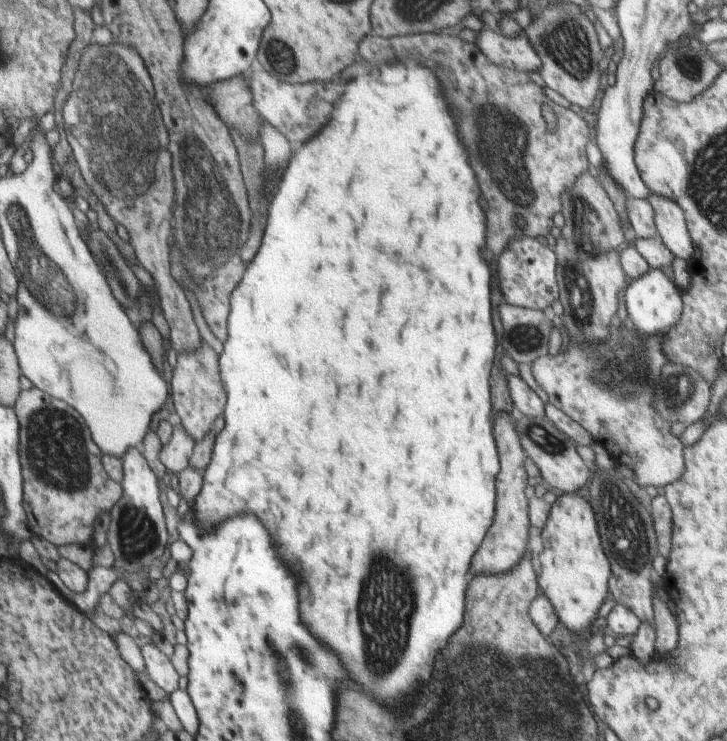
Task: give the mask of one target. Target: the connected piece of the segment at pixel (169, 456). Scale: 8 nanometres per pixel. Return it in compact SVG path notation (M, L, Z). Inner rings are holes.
M180 424L172 426L172 435L168 442L160 448L158 454L167 472L180 473L183 469L188 468L187 460L191 456L193 445L194 442Z

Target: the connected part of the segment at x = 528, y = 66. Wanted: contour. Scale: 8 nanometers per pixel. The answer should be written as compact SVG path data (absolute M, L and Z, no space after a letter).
M481 28L476 32L473 44L492 65L524 73L536 72L540 65L538 54L535 54L524 34L510 39L497 30Z

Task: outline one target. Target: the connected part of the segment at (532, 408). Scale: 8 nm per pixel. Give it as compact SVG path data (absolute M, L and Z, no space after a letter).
M506 374L506 384L513 409L519 414L525 417L538 417L544 414L544 401L539 399L521 378Z

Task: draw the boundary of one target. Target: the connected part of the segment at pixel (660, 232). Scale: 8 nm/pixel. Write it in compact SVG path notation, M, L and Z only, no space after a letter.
M649 192L646 198L655 214L657 236L673 257L688 260L695 250L681 206L673 199Z

